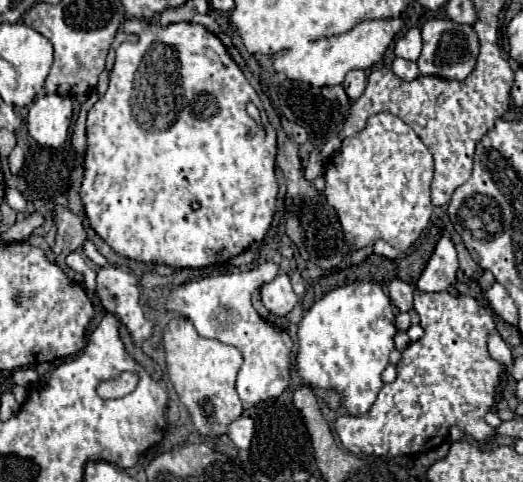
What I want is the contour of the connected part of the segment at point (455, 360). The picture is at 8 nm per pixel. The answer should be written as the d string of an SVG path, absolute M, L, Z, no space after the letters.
M414 292L414 310L420 316L420 326L424 328L424 338L412 342L404 352L400 362L396 364L396 380L386 384L378 394L372 410L364 416L340 416L336 420L336 432L340 442L352 454L368 454L368 456L416 456L438 448L444 438L448 438L448 430L458 426L462 432L472 436L478 442L492 442L496 438L496 430L486 424L484 414L490 412L498 398L498 388L502 384L502 364L498 364L488 354L488 338L496 332L496 324L492 314L482 308L472 296L456 296L450 292Z

